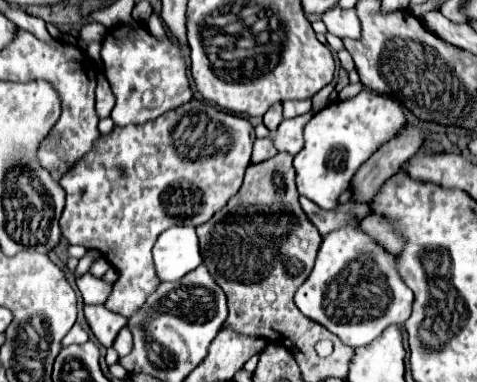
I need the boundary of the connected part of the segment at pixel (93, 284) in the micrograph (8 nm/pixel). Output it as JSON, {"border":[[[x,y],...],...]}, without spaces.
{"border":[[[90,273],[80,277],[76,283],[78,283],[78,289],[80,289],[82,299],[84,299],[86,305],[102,305],[112,291],[112,287],[108,283],[104,283],[102,279],[92,277]]]}

